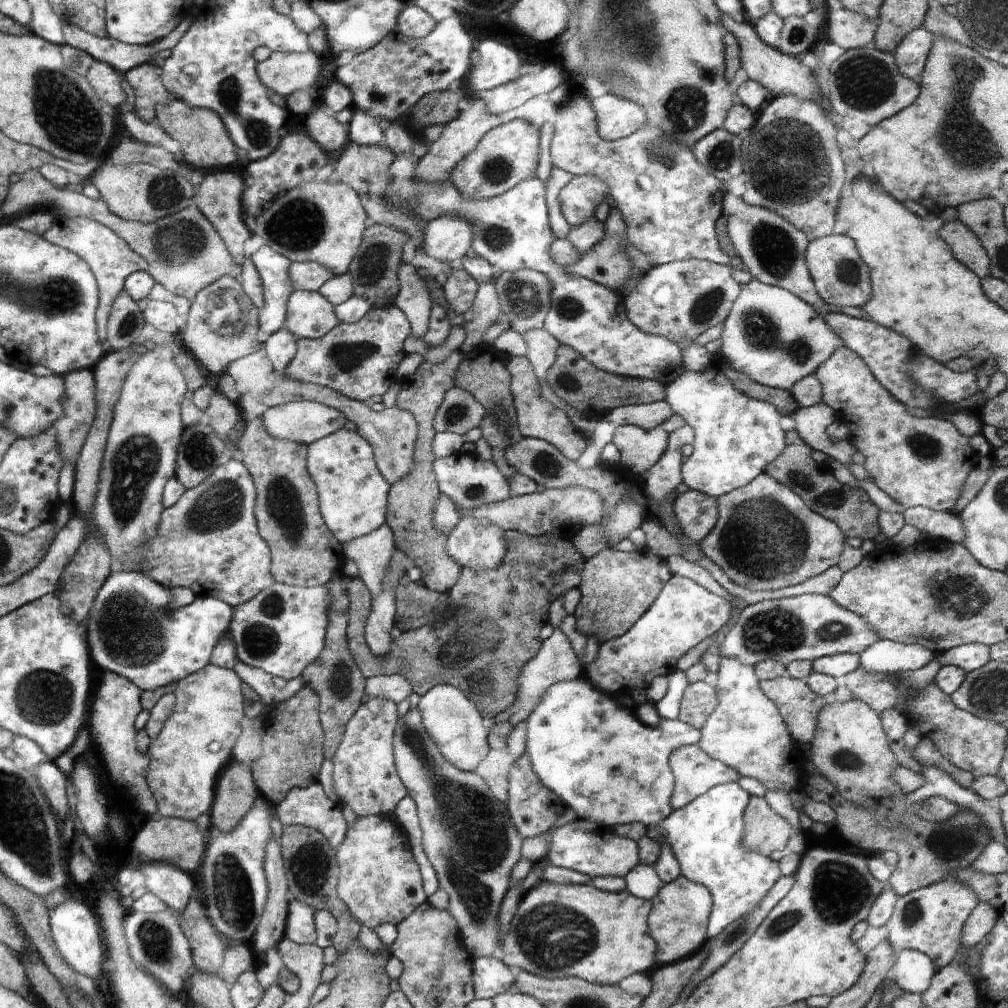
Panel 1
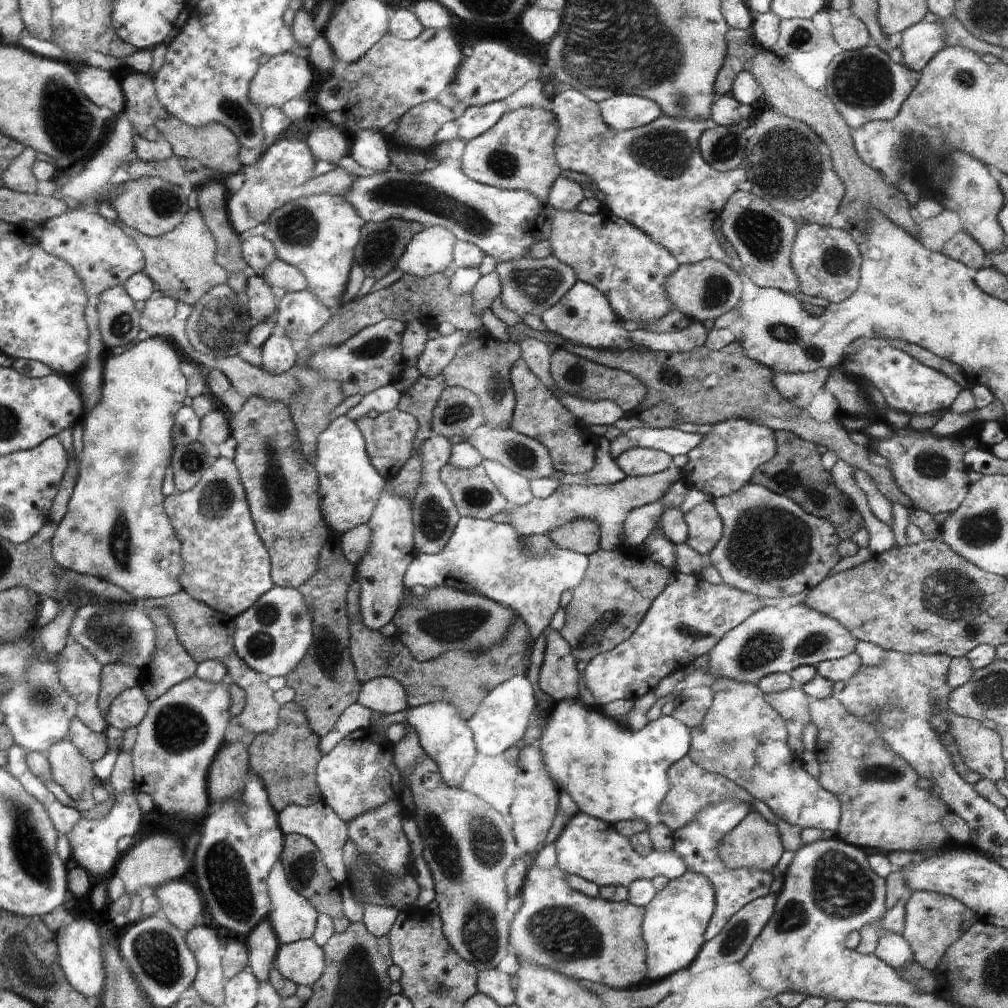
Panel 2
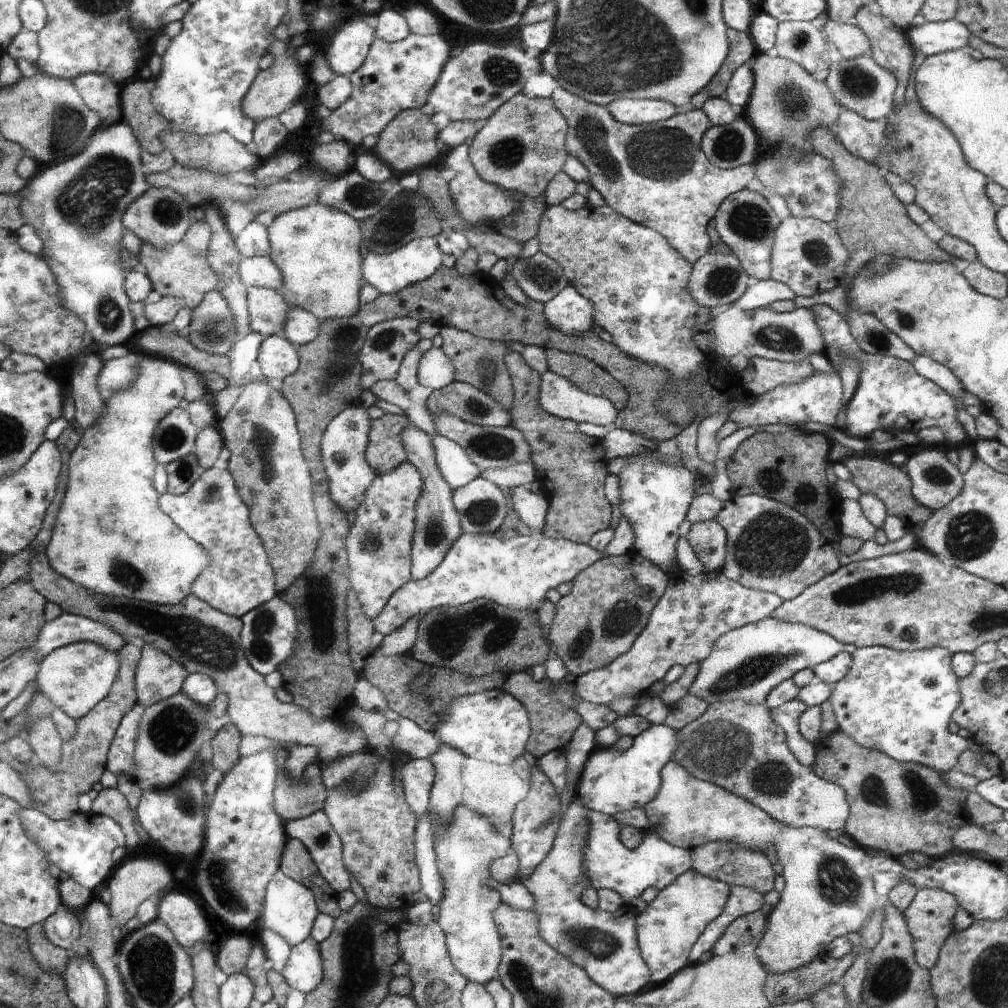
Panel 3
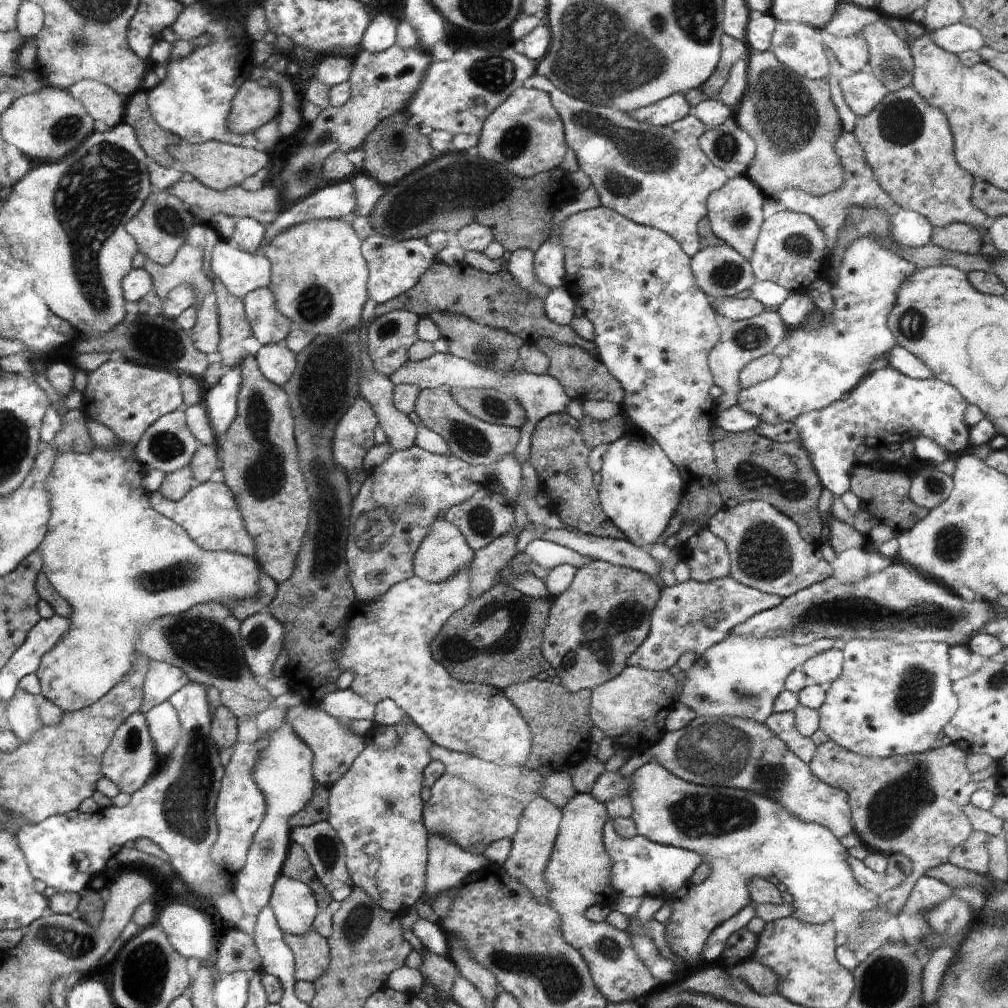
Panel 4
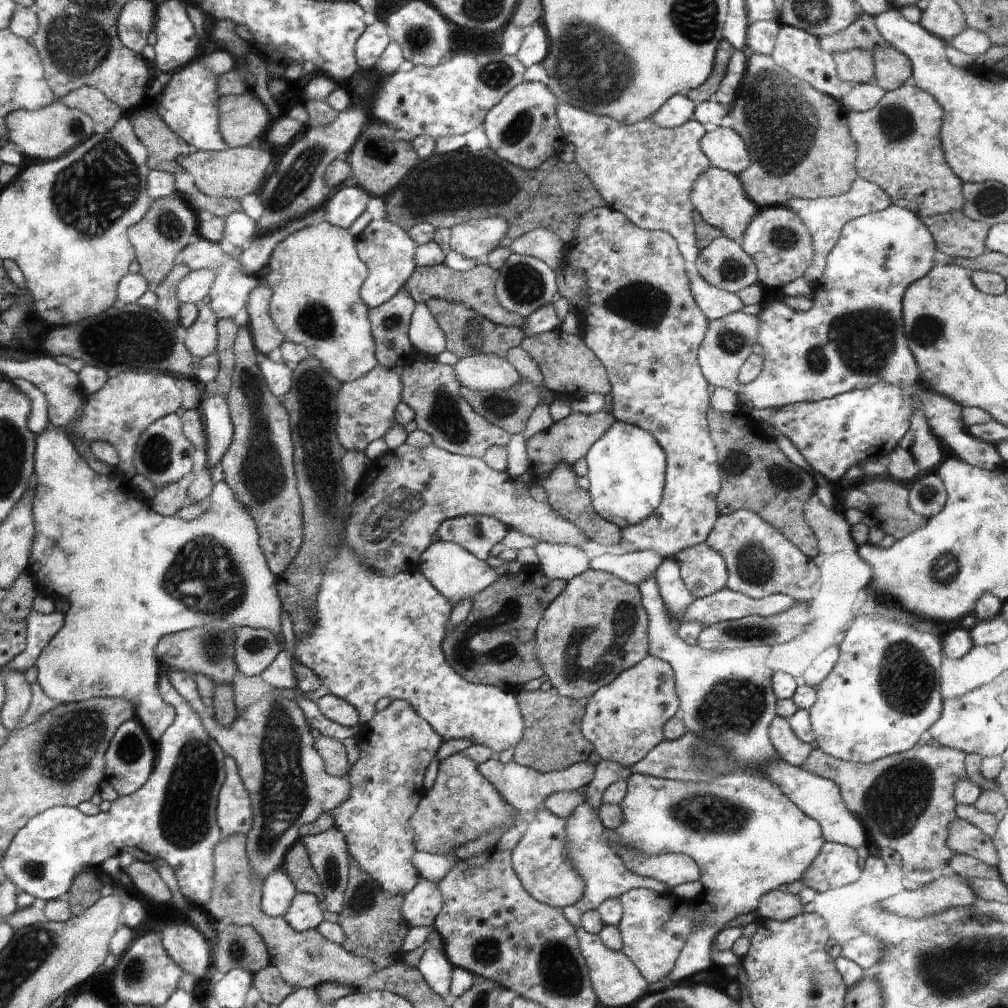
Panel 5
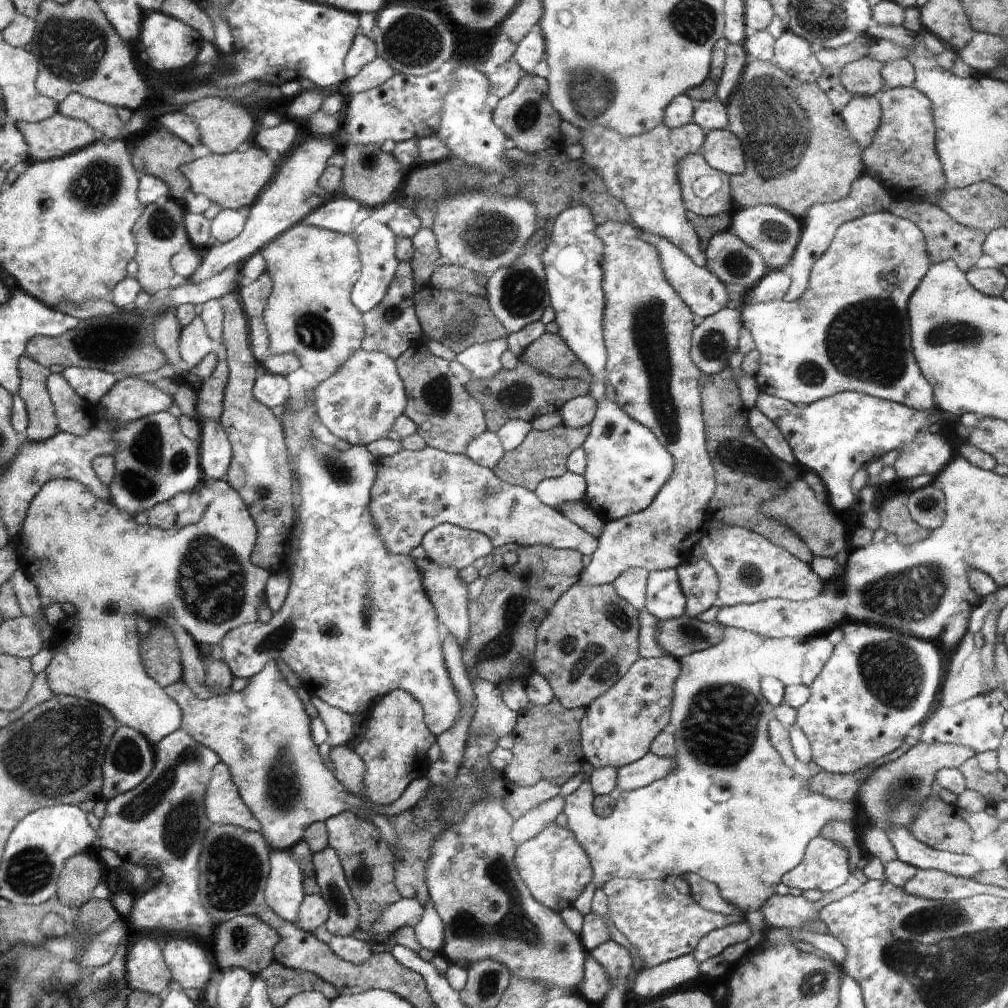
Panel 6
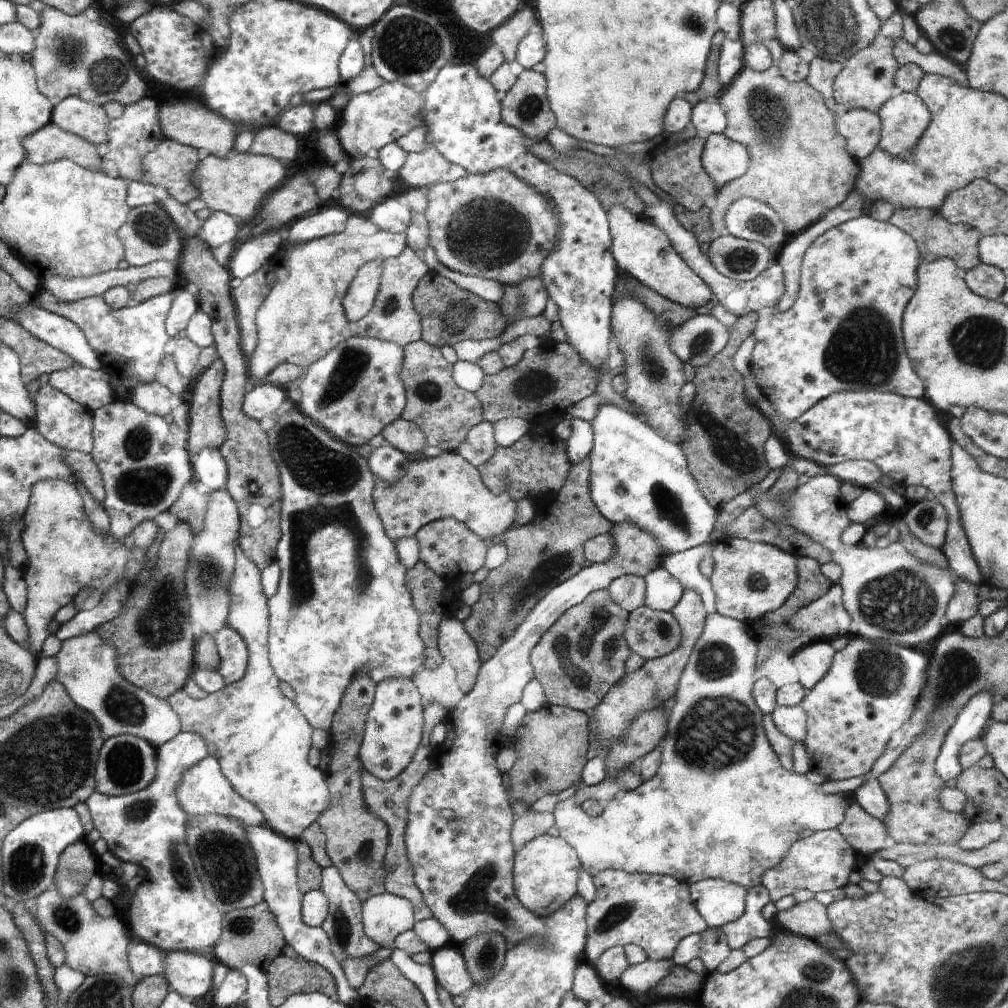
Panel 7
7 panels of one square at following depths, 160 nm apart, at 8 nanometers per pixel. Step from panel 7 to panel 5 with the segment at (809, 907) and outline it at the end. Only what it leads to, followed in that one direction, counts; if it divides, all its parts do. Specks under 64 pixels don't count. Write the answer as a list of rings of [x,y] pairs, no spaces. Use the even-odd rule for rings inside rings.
[[[777,889],[769,890],[760,897],[756,914],[759,919],[788,920],[798,916],[804,909],[797,895]]]

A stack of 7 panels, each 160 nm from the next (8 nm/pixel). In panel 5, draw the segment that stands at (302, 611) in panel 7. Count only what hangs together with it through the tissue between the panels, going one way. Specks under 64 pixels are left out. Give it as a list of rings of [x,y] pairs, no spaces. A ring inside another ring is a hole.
[[[345,538],[337,558],[333,559],[332,564],[325,566],[324,576],[321,580],[320,590],[317,593],[317,599],[314,606],[315,616],[313,617],[313,629],[307,637],[295,643],[295,657],[298,662],[311,668],[318,678],[322,680],[322,685],[328,686],[329,693],[343,698],[356,708],[359,712],[359,722],[362,728],[364,728],[365,724],[370,722],[377,713],[376,702],[378,702],[380,698],[388,696],[388,698],[402,699],[412,704],[414,710],[419,713],[424,720],[427,720],[428,724],[431,724],[431,727],[439,733],[444,741],[452,739],[467,740],[470,741],[472,745],[490,747],[496,756],[502,752],[502,750],[506,750],[506,748],[514,748],[520,740],[523,739],[523,735],[526,731],[522,710],[518,708],[518,703],[516,702],[516,694],[506,692],[501,687],[494,685],[467,681],[463,676],[459,676],[455,669],[452,668],[452,665],[449,664],[446,659],[446,654],[443,652],[442,644],[444,643],[444,638],[446,638],[448,634],[449,616],[453,609],[453,602],[437,590],[431,581],[429,581],[419,570],[410,573],[403,572],[395,577],[384,577],[378,573],[372,573],[371,569],[368,569],[367,565],[362,564],[359,558],[360,556],[358,556],[358,553],[355,553],[347,546],[347,540]],[[240,627],[232,636],[235,637],[236,664],[239,664],[240,673],[247,677],[266,671],[282,649],[273,632],[266,629]]]

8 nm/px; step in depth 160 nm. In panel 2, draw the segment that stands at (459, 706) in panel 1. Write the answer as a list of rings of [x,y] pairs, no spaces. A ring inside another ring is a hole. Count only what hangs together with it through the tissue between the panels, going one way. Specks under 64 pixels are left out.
[[[432,702],[426,706],[409,707],[405,712],[406,723],[415,729],[424,752],[439,766],[444,784],[450,788],[461,788],[462,780],[468,772],[468,762],[474,760],[474,754],[478,751],[475,748],[474,734],[468,728],[467,722],[448,702]]]

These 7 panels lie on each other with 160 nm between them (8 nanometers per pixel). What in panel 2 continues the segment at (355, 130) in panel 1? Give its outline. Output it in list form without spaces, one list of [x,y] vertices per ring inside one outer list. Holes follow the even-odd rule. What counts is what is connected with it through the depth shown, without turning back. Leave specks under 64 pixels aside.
[[[360,130],[351,135],[350,156],[362,168],[375,170],[376,173],[392,167],[388,137],[375,130]]]

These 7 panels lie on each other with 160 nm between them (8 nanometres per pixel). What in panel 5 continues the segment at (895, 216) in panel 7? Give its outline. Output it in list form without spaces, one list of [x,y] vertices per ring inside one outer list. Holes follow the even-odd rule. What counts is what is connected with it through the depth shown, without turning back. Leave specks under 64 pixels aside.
[[[962,211],[924,217],[922,222],[932,234],[936,249],[946,256],[973,259],[986,249],[989,226],[968,218]]]

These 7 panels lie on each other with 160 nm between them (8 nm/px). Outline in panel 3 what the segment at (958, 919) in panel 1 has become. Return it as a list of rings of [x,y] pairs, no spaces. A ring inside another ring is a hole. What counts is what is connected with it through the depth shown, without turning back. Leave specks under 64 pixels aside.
[[[920,888],[916,892],[910,906],[903,912],[907,928],[912,936],[914,954],[919,966],[931,970],[938,961],[944,942],[953,932],[952,920],[958,911],[958,904],[952,894],[940,888]]]

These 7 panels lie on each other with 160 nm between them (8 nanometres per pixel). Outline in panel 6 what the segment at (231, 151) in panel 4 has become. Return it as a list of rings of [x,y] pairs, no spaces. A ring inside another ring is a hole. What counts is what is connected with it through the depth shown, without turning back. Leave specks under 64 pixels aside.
[[[252,146],[241,152],[228,154],[211,153],[207,156],[184,163],[182,171],[191,180],[192,192],[204,194],[212,203],[219,204],[224,209],[248,211],[251,204],[262,194],[266,184],[270,183],[274,174],[274,164],[266,156],[266,151],[258,146]]]

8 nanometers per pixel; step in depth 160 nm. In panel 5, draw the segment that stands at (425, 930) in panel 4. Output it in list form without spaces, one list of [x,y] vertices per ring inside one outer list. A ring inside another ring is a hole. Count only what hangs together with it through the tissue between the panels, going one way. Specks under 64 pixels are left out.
[[[434,947],[425,949],[416,966],[423,974],[426,982],[432,987],[432,990],[449,1002],[452,999],[449,988],[453,967],[444,950]]]

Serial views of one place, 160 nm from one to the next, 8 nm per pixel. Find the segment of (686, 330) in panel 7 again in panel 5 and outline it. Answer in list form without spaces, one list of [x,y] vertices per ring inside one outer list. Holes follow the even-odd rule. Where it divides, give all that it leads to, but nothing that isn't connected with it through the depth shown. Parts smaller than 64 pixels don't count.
[[[744,312],[732,313],[709,322],[705,337],[697,352],[703,375],[715,387],[737,388],[739,372],[743,362],[753,353],[752,346],[758,344],[759,316]]]

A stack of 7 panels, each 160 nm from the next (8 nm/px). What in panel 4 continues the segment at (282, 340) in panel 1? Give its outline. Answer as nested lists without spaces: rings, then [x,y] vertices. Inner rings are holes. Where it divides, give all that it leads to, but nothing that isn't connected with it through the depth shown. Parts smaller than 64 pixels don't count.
[[[286,342],[262,346],[256,354],[259,369],[267,380],[282,387],[296,370],[296,358],[286,346]]]

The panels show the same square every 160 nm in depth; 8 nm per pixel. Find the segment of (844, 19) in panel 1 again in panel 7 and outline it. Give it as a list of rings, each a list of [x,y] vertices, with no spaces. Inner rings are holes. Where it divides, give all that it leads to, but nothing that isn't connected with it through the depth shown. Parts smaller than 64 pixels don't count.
[[[879,32],[867,47],[861,48],[844,62],[833,82],[834,98],[842,107],[840,111],[866,109],[877,114],[880,106],[897,94],[894,77],[899,62],[895,59],[894,43]]]

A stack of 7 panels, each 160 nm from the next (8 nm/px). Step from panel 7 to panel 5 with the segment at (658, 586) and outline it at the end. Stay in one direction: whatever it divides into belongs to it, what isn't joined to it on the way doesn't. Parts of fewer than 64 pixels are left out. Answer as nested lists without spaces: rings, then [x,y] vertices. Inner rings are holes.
[[[673,558],[664,559],[654,574],[670,618],[680,622],[694,598],[681,579],[678,564]]]

